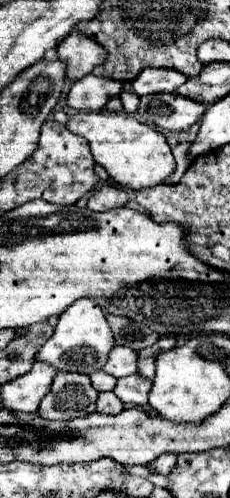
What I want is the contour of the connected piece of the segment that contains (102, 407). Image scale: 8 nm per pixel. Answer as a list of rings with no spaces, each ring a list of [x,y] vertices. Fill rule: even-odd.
[[[98,393],[98,411],[106,415],[116,415],[124,409],[124,403],[114,393]]]

